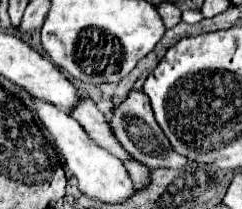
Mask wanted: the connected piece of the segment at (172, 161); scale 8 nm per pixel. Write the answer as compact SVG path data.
M143 90L129 92L129 96L121 104L117 104L117 108L111 110L109 126L113 128L113 136L117 136L117 142L125 148L125 152L129 152L135 160L139 160L141 164L145 164L149 168L157 168L157 166L181 168L187 162L183 156L177 156L177 152L173 152L169 140L165 138L163 130L159 128L159 124L153 118L149 98L145 96Z

